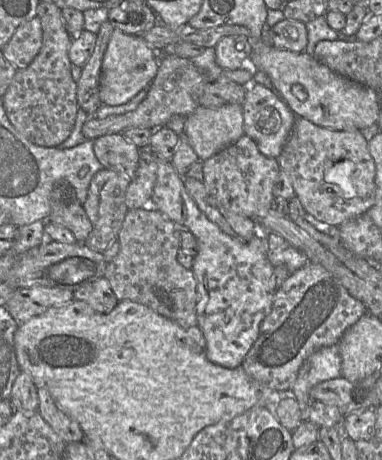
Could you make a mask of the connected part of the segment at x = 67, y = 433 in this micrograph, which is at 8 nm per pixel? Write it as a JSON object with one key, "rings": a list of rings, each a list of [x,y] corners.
{"rings":[[[37,388],[39,413],[55,433],[66,443],[82,442],[84,433],[79,424],[61,411],[47,389]]]}

